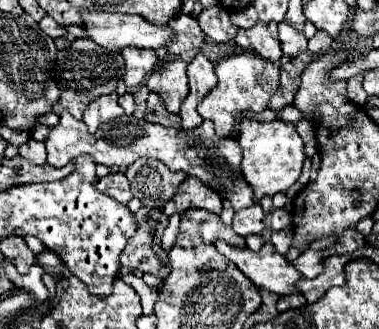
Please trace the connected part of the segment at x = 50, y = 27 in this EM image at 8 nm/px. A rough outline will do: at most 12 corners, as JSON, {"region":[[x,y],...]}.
{"region":[[51,16],[39,22],[47,36],[59,38],[67,34]]}

